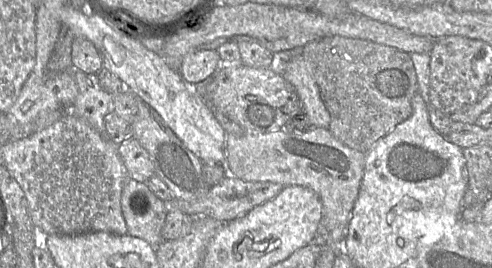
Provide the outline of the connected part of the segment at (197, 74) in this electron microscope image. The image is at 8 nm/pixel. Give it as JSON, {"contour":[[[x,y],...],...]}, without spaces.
{"contour":[[[217,50],[192,52],[183,58],[179,73],[185,82],[196,84],[213,76],[221,62]]]}

